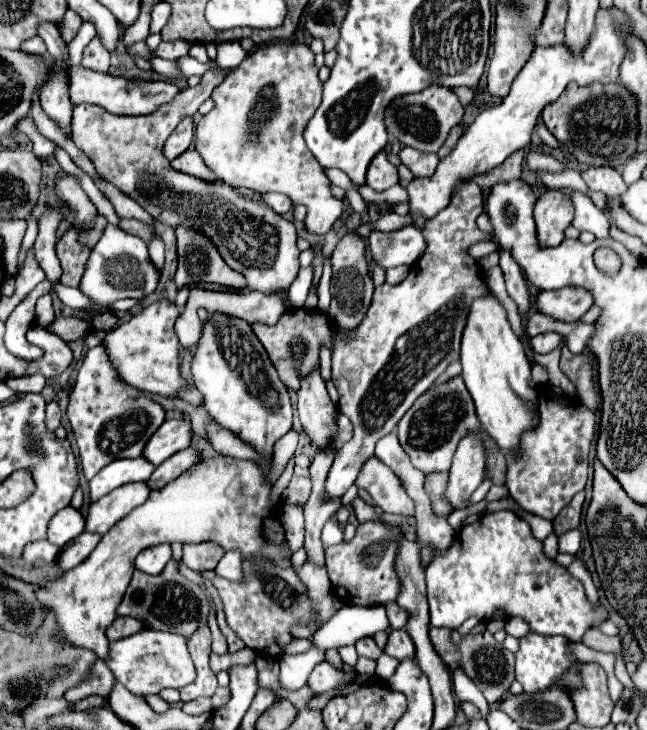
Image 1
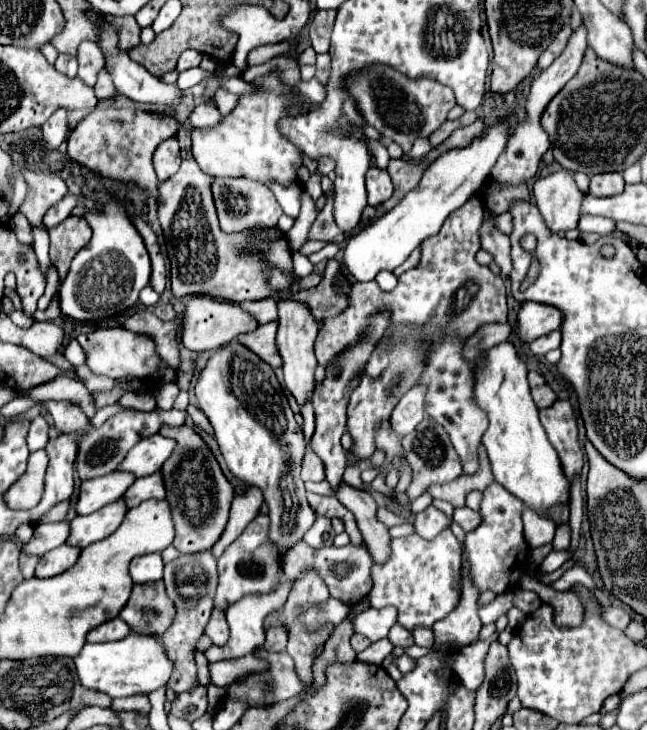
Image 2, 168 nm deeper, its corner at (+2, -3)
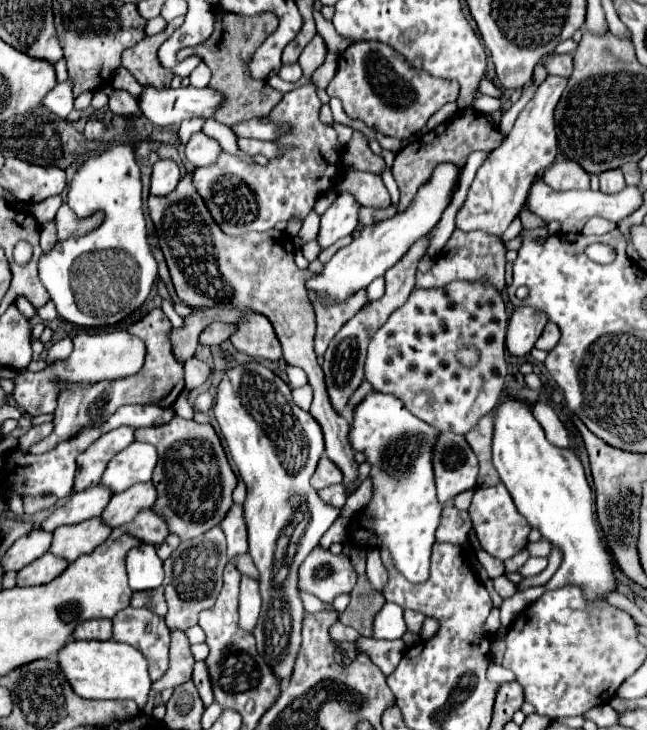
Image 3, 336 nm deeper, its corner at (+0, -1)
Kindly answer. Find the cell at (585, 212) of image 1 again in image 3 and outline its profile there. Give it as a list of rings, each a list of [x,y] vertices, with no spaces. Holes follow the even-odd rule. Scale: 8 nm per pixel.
[[[594,217],[594,219],[590,219],[590,221],[584,225],[582,233],[586,233],[586,235],[604,235],[604,233],[610,233],[614,227],[616,227],[616,223]]]

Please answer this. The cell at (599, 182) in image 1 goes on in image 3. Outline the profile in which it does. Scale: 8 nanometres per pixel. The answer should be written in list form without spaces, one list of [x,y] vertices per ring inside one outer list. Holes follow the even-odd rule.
[[[620,169],[600,173],[600,191],[602,193],[618,193],[624,187],[626,187],[626,183],[624,183],[624,175]]]

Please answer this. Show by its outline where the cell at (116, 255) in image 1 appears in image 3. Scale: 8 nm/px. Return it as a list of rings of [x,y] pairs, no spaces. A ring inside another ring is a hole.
[[[118,143],[110,145],[108,149],[90,155],[82,161],[80,169],[74,173],[68,189],[68,207],[80,215],[94,215],[96,211],[104,213],[104,221],[100,227],[94,229],[94,233],[86,233],[80,237],[68,237],[64,241],[58,241],[48,253],[42,253],[38,261],[38,275],[46,291],[50,293],[50,299],[54,301],[58,315],[66,319],[68,323],[80,325],[80,327],[104,327],[114,325],[134,313],[148,297],[158,271],[156,261],[152,257],[148,235],[146,235],[146,221],[142,213],[142,181],[140,181],[140,167],[136,165],[134,147],[130,143]]]

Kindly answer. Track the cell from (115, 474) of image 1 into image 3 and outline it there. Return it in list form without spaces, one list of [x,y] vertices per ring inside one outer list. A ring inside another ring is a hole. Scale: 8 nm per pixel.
[[[96,485],[94,489],[86,489],[82,493],[74,493],[64,505],[56,507],[40,525],[44,531],[54,531],[60,525],[76,525],[86,519],[98,517],[102,513],[106,501],[112,497],[112,493],[106,493],[102,485]]]

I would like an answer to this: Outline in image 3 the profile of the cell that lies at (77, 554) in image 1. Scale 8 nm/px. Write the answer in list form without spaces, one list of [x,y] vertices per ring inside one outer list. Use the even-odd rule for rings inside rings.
[[[44,553],[42,557],[38,557],[36,561],[32,561],[30,565],[26,565],[24,569],[18,571],[16,585],[18,585],[18,587],[30,587],[30,585],[50,583],[50,581],[56,579],[66,567],[68,567],[66,561],[62,561],[60,557],[50,557],[50,553]]]

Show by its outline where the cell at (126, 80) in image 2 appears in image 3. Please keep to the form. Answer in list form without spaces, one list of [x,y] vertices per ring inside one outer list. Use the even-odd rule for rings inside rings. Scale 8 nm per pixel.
[[[144,87],[140,95],[140,107],[154,125],[180,125],[184,119],[202,117],[212,119],[222,107],[226,97],[210,87],[178,87],[178,89],[150,89]]]

